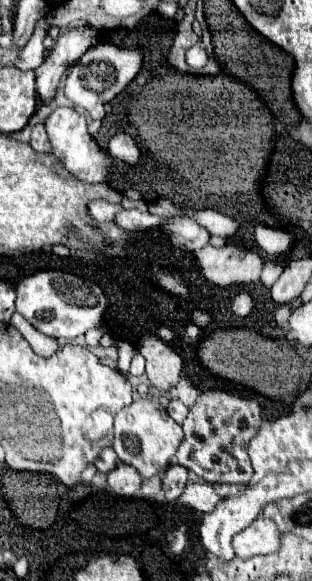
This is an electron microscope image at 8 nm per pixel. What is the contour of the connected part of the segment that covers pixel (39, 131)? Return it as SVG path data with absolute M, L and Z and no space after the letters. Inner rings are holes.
M40 121L34 129L32 129L32 141L30 141L32 149L38 151L38 153L50 153L52 147L50 147L50 141L46 137L46 127L44 127L44 121Z

